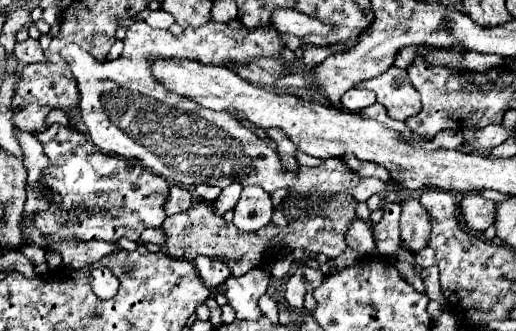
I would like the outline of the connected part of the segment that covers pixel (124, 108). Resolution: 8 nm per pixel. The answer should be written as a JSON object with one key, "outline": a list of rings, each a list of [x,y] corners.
{"outline":[[[134,22],[132,26],[128,26],[123,42],[122,56],[112,62],[98,62],[88,52],[82,52],[80,46],[62,50],[62,58],[70,64],[70,70],[72,70],[74,78],[78,80],[82,122],[88,128],[90,140],[106,154],[116,154],[122,158],[140,160],[154,174],[164,176],[168,182],[184,186],[184,188],[198,186],[198,184],[226,188],[230,182],[240,182],[242,186],[258,184],[266,192],[274,192],[276,188],[290,188],[290,194],[294,194],[294,192],[312,192],[312,194],[332,192],[334,194],[334,192],[350,192],[358,184],[358,180],[360,180],[358,174],[354,174],[340,158],[328,158],[316,168],[300,166],[296,176],[292,172],[282,172],[280,156],[276,154],[276,150],[272,150],[266,140],[260,140],[252,130],[240,126],[240,122],[234,120],[228,112],[214,112],[214,110],[202,108],[200,104],[192,102],[190,98],[168,94],[164,90],[164,86],[152,78],[152,70],[150,70],[150,62],[148,62],[150,54],[170,56],[170,58],[172,56],[192,58],[192,60],[198,60],[204,64],[214,64],[214,66],[226,66],[226,60],[248,64],[252,58],[258,58],[258,56],[266,56],[266,58],[278,56],[284,44],[282,44],[276,28],[266,26],[266,28],[256,28],[256,30],[246,30],[246,28],[232,30],[232,28],[228,28],[228,24],[206,22],[204,26],[198,26],[198,28],[192,28],[192,26],[186,28],[184,34],[176,38],[168,30],[150,28],[146,22]]]}

